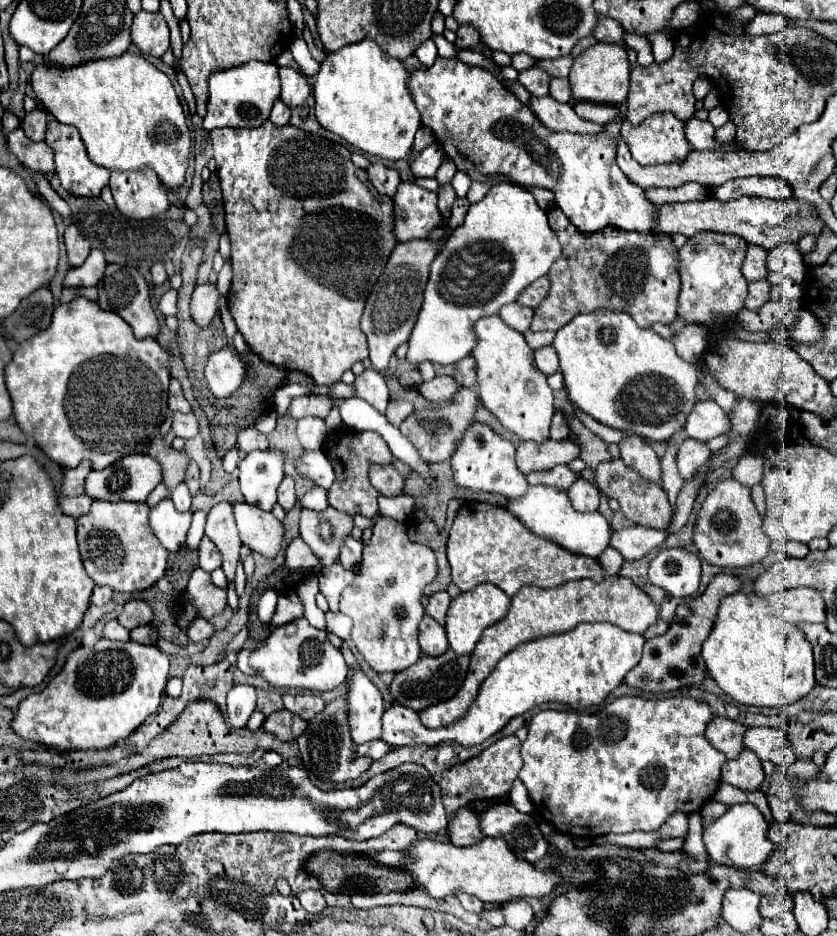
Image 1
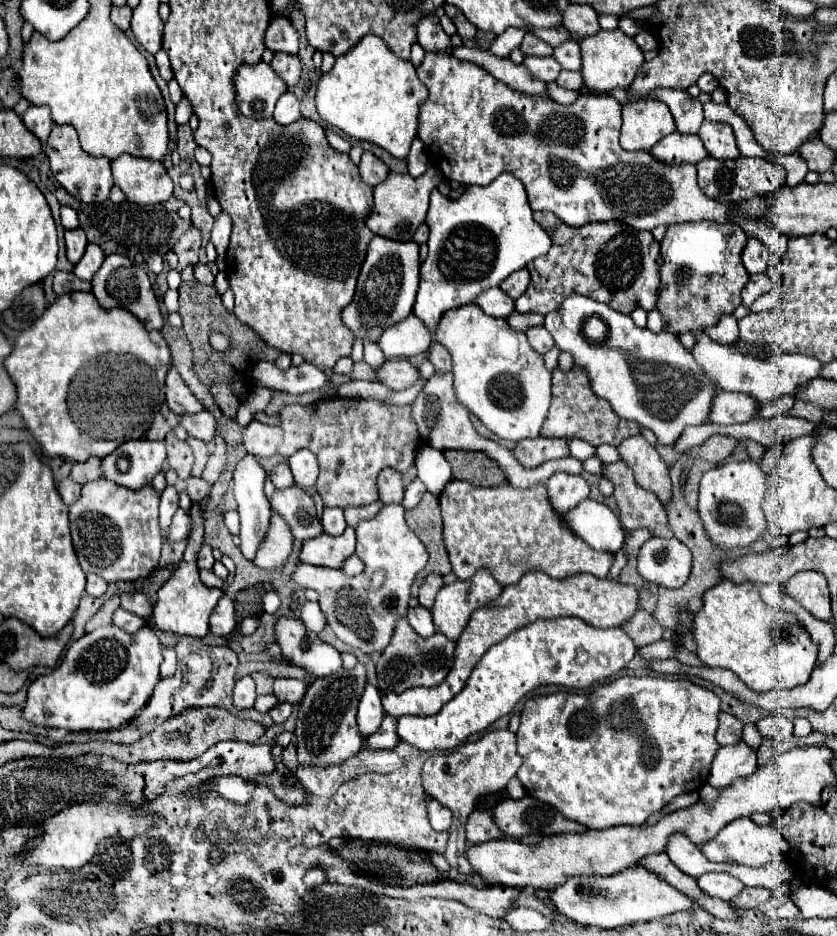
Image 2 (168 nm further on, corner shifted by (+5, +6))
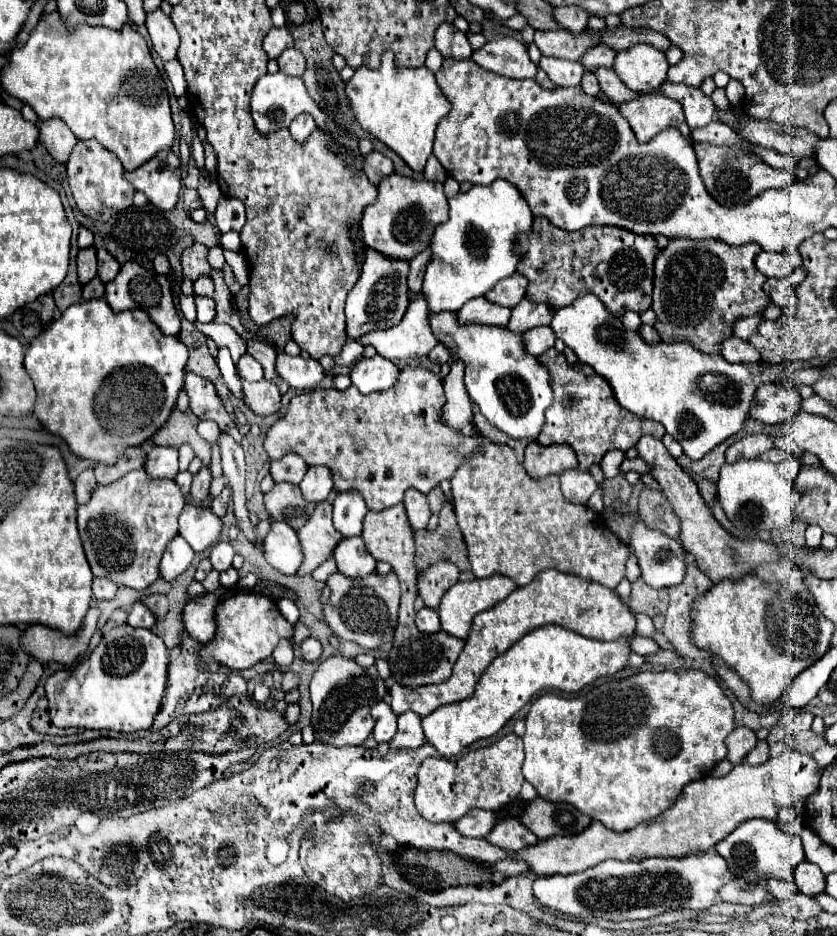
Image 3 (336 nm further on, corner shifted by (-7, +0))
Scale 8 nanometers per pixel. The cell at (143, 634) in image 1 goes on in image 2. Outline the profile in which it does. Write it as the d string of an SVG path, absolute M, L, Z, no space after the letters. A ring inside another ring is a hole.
M197 505L191 509L193 519L193 531L189 545L185 549L183 561L171 575L171 579L157 591L157 603L153 607L153 617L147 619L147 625L159 631L169 631L177 635L189 635L189 637L205 637L209 633L209 617L223 596L221 589L209 589L199 581L199 569L197 569L197 553L203 543L203 513Z

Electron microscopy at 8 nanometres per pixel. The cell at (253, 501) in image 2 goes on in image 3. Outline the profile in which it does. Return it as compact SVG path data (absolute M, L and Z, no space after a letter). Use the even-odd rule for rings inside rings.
M281 521L271 523L271 531L265 537L263 553L269 565L285 575L297 573L303 563L303 551L295 529L291 529L287 523Z

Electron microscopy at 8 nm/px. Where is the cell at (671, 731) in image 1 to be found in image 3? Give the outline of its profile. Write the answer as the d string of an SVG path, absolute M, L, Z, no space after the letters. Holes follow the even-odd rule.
M679 669L679 671L641 671L635 673L627 679L615 679L607 681L583 697L573 697L573 699L563 699L557 695L541 695L539 699L533 701L529 713L527 713L527 733L523 735L523 745L525 745L525 763L523 763L523 775L525 779L537 789L539 797L549 799L549 801L561 801L561 803L573 803L581 813L589 815L595 821L605 823L613 831L629 831L637 827L639 823L647 823L667 811L671 803L675 803L677 795L681 795L683 787L691 781L699 781L707 775L709 769L713 769L721 759L727 755L725 739L733 731L735 721L733 721L733 707L731 701L725 697L721 687L717 685L715 677L703 673L701 669Z

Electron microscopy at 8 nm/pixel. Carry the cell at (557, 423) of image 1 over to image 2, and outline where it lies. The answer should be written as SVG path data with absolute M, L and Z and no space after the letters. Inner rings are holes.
M559 369L553 373L553 399L549 407L549 415L545 419L545 425L541 429L541 436L545 438L579 437L593 447L599 447L603 443L619 445L623 439L637 435L641 427L633 421L621 419L605 401L597 399L593 391L589 389L589 379L579 369L571 369L569 373L561 373ZM619 423L621 423L621 439L619 439Z

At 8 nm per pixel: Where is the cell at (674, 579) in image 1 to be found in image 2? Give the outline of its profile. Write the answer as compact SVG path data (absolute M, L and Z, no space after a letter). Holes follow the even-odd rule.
M653 537L643 543L637 555L637 571L643 579L661 587L683 587L689 579L693 557L679 539Z

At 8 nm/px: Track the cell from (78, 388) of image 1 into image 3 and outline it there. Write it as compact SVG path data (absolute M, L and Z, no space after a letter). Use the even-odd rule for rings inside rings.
M101 297L101 299L91 299L91 301L81 301L75 303L71 307L67 307L27 349L25 353L25 369L31 377L31 381L35 383L35 391L37 391L37 403L35 403L35 415L37 419L53 433L65 439L65 443L71 447L71 451L77 457L83 459L91 459L97 463L109 463L113 465L115 459L121 457L121 453L127 447L133 445L143 445L147 439L151 439L151 435L157 433L157 429L163 427L163 423L169 419L171 411L175 409L175 401L179 391L183 389L183 379L185 379L185 363L187 363L187 347L177 339L177 337L167 337L161 333L161 329L143 313L143 311L123 311L123 313L115 313L109 303Z

